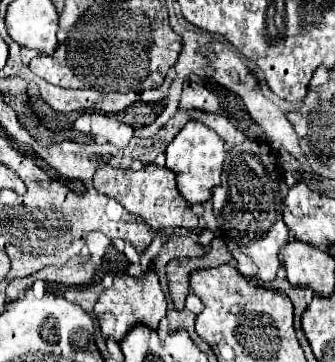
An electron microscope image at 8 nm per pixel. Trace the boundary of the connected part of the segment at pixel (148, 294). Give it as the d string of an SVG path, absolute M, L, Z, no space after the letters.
M149 266L149 270L137 278L129 274L115 274L113 288L107 288L95 304L95 316L99 320L103 336L105 338L113 336L115 340L123 340L123 336L133 324L145 324L149 328L157 328L159 320L165 316L165 310L167 302L153 266Z

